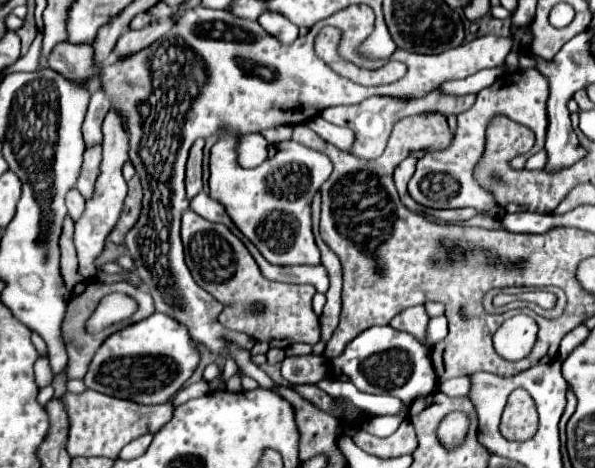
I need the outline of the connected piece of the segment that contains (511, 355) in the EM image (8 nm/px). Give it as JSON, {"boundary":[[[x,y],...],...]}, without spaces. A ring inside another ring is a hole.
{"boundary":[[[527,315],[507,319],[493,335],[495,351],[507,361],[519,361],[529,355],[537,337],[537,323]]]}

